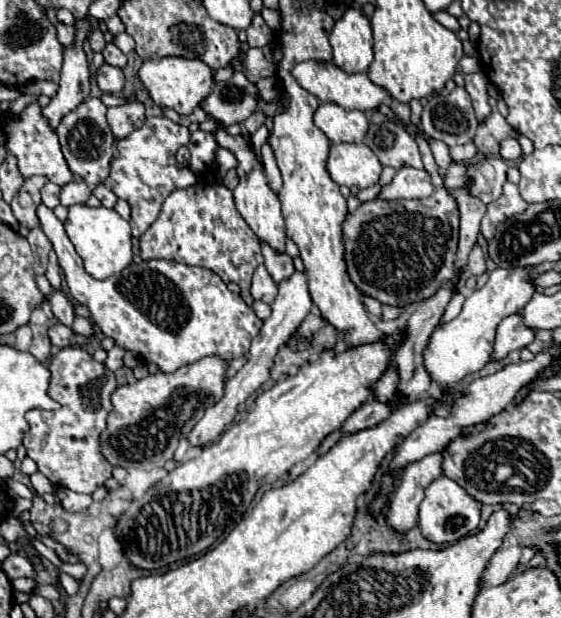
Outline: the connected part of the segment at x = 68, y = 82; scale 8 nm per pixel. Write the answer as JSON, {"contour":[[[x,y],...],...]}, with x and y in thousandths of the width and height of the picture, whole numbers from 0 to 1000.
{"contour":[[[159,29],[134,32],[134,68],[112,81],[112,110],[102,155],[91,159],[91,165],[73,178],[87,204],[94,204],[94,210],[105,204],[116,184],[130,181],[159,155],[162,113],[155,91],[148,84],[148,68],[155,65],[159,52],[162,52]]]}

